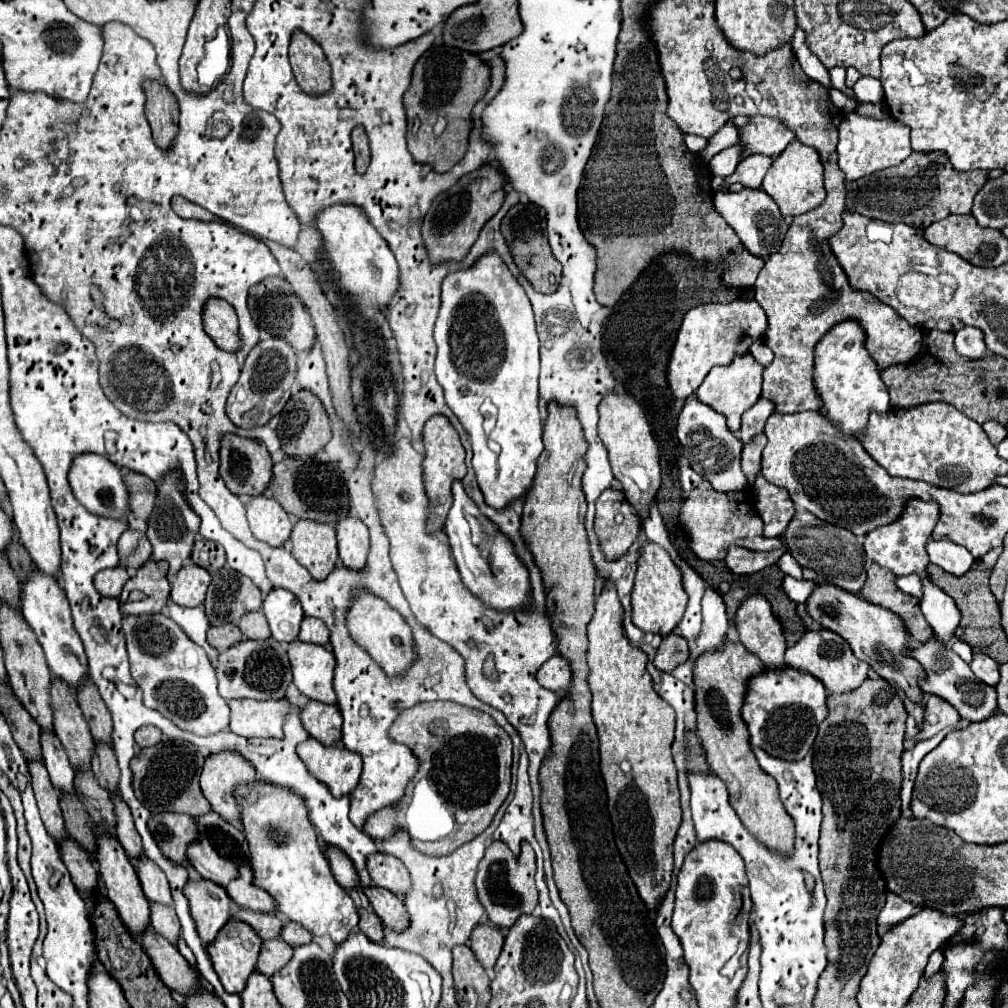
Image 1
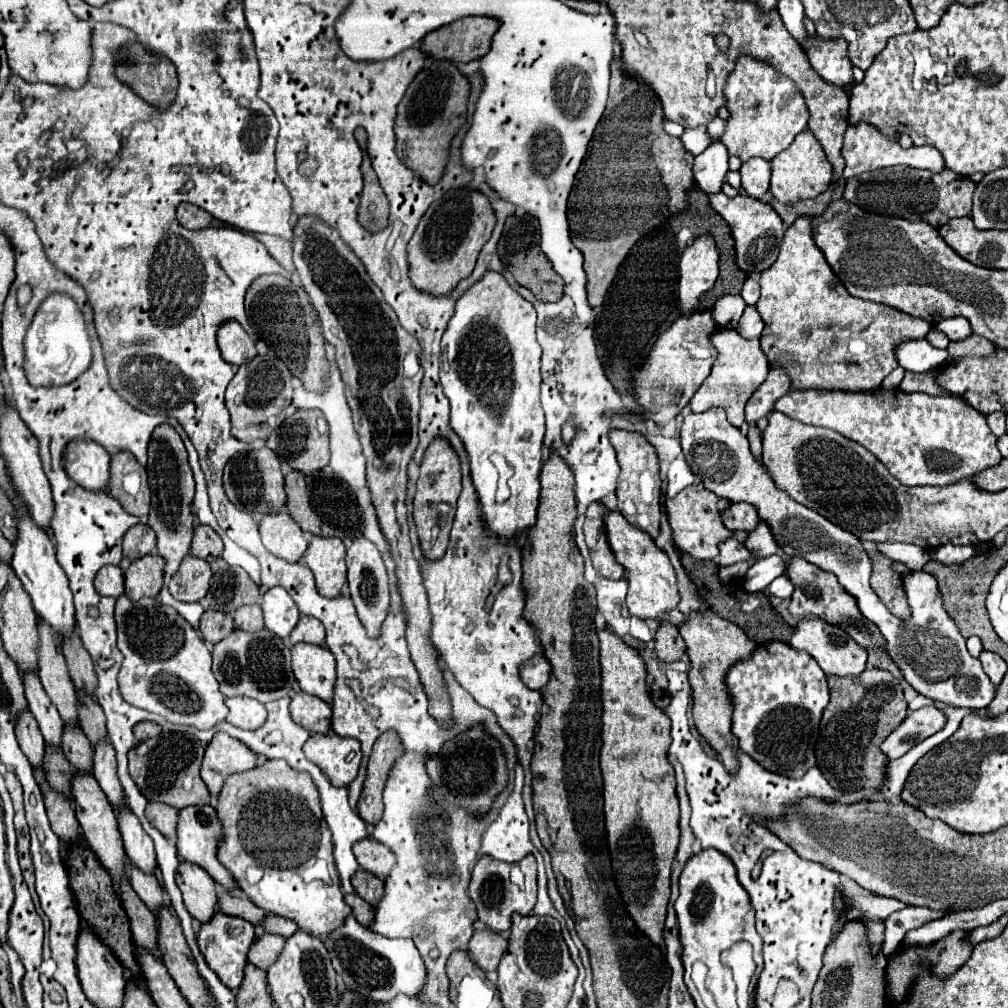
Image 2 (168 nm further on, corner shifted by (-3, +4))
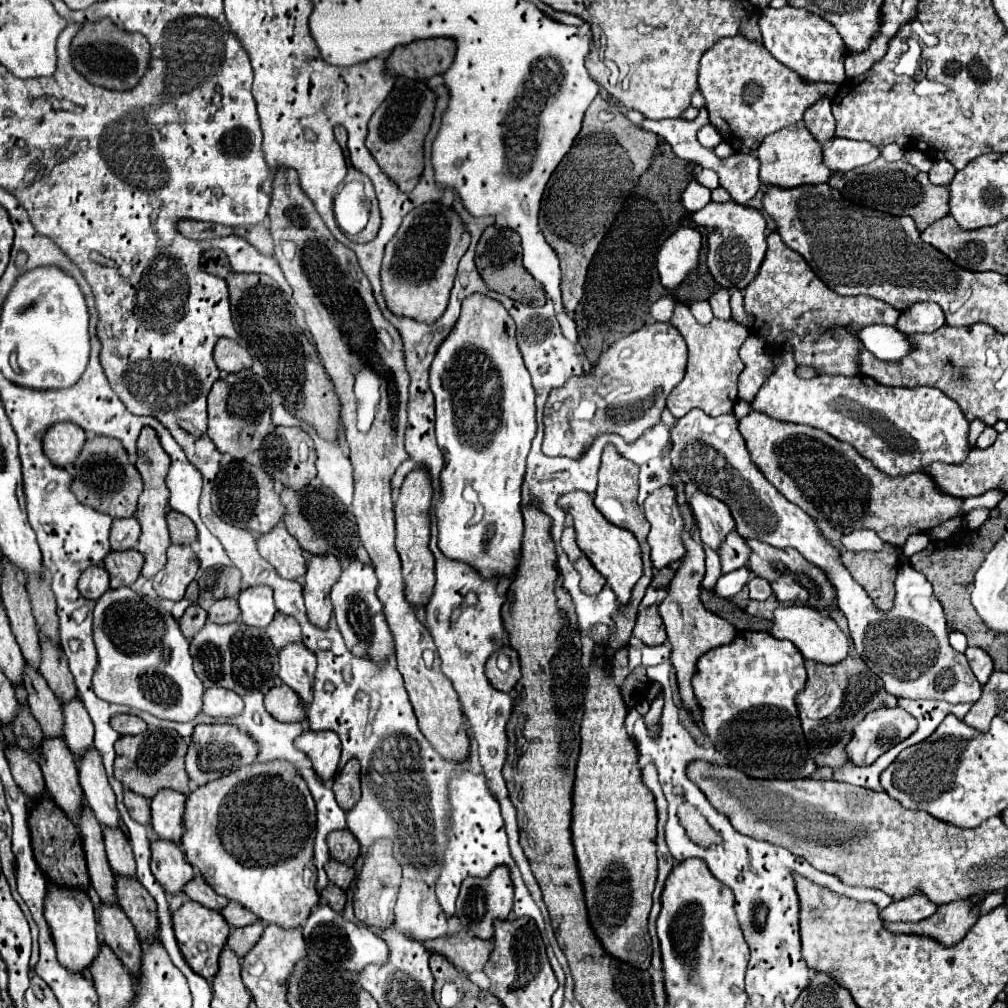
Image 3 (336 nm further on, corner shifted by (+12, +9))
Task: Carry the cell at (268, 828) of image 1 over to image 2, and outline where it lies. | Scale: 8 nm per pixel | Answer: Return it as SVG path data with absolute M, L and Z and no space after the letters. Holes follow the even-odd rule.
M267 759L245 773L227 777L215 811L223 823L217 859L257 907L291 919L315 937L325 937L343 925L351 907L343 901L339 889L331 855L331 831L321 813L317 787L305 771L291 769L283 759ZM311 859L327 861L331 885L303 881L301 867ZM249 881L253 883L249 885Z

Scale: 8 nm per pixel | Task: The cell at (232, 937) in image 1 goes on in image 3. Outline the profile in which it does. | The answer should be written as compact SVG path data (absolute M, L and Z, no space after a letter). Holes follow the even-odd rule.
M186 902L182 904L182 908L178 908L174 912L174 932L178 938L178 946L188 962L188 966L200 974L206 980L212 980L218 972L218 958L220 952L226 946L226 938L230 934L230 926L228 922L222 918L220 912L208 910L196 902Z

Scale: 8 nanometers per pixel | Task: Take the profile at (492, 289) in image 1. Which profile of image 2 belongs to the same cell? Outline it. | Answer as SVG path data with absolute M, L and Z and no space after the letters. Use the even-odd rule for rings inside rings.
M495 271L485 273L485 277L475 283L457 301L455 315L451 317L447 331L441 339L441 387L451 401L451 429L459 435L469 455L471 479L479 495L481 513L489 527L499 539L513 539L519 531L533 527L536 522L537 503L539 503L539 473L543 455L543 435L545 435L545 413L539 403L539 361L541 347L535 339L535 309L519 293L515 293L509 283ZM491 453L505 455L507 463L513 467L513 477L509 479L511 497L507 503L495 503L497 471L489 461Z

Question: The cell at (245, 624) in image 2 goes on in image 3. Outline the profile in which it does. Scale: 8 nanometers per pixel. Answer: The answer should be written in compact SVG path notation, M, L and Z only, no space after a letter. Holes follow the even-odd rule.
M236 598L216 600L208 608L208 622L214 622L214 624L230 624L230 622L236 622L238 618L240 618L240 606Z

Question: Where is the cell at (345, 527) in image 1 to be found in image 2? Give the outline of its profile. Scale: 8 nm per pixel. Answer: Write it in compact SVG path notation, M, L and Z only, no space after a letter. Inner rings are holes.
M363 535L355 537L353 545L347 549L347 587L357 609L359 621L367 631L367 637L379 637L381 625L389 611L389 577L379 549L369 543Z

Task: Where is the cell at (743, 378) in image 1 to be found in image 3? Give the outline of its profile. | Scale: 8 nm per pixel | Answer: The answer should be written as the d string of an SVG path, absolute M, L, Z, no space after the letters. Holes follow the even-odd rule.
M686 304L676 306L676 314L670 318L670 322L680 330L688 344L688 366L684 380L670 392L666 406L676 416L682 418L692 408L700 408L710 416L722 416L734 410L738 396L736 396L736 384L738 374L744 370L744 362L738 356L740 346L750 336L750 330L734 320L712 320L710 324L700 324L692 316Z

